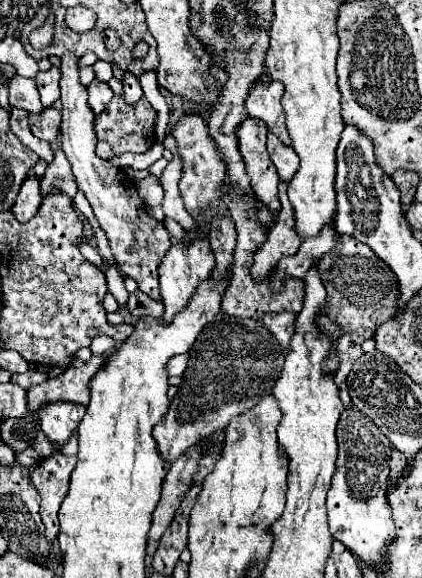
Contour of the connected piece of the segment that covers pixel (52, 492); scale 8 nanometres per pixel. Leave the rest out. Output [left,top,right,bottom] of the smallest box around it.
[28,452,76,544]

